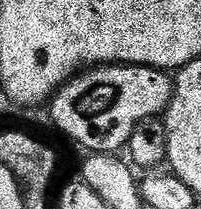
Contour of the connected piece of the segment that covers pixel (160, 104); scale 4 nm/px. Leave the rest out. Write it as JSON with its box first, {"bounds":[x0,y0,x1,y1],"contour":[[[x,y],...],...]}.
{"bounds":[48,64,174,154],"contour":[[[104,64],[73,76],[54,93],[48,109],[51,122],[72,143],[87,148],[87,153],[118,154],[129,145],[137,124],[165,113],[173,93],[174,81],[163,69],[135,64]]]}

